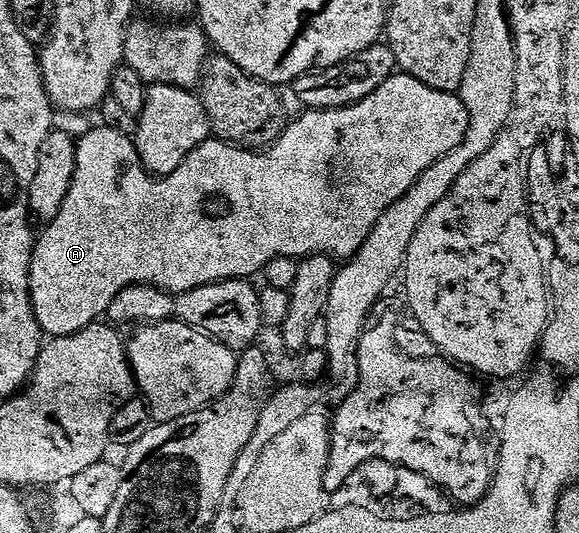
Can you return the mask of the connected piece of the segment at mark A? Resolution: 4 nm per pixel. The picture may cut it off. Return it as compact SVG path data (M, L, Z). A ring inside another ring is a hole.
M406 75L389 78L373 95L361 99L356 105L346 105L344 109L313 109L304 111L288 124L272 145L262 151L252 151L237 145L228 145L218 139L209 139L197 146L191 154L167 177L157 177L147 172L137 155L137 147L132 138L121 135L106 127L93 127L84 137L78 138L75 146L75 174L69 191L55 216L46 222L47 230L38 234L35 249L31 253L31 306L37 315L37 323L48 338L73 335L96 324L106 314L109 303L121 291L130 285L151 285L154 289L163 289L166 293L178 295L193 291L202 285L212 285L215 281L233 281L251 279L262 274L263 268L278 257L302 259L312 257L314 253L324 253L332 259L350 259L369 239L373 227L379 224L381 215L397 199L404 197L417 183L417 179L433 163L437 163L449 151L453 151L465 139L471 120L462 97L458 93L446 93L425 87L417 79Z

